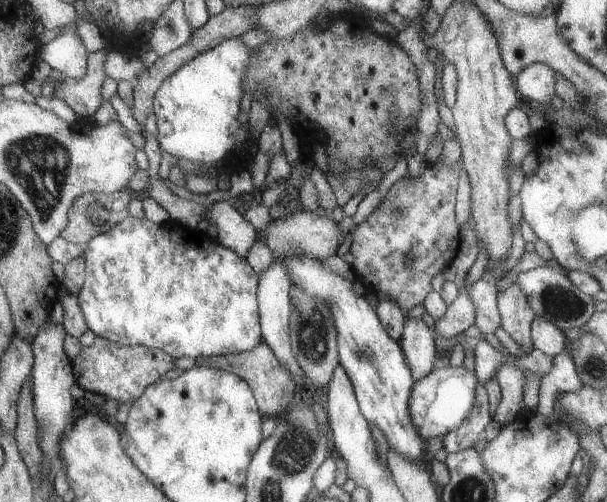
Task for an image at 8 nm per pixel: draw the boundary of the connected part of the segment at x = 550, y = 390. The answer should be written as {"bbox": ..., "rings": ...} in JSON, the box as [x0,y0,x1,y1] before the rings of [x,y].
{"bbox":[534,349,582,418],"rings":[[[564,349],[553,358],[552,368],[547,375],[540,377],[538,402],[534,409],[542,418],[548,418],[557,393],[576,392],[582,387],[574,363]]]}

